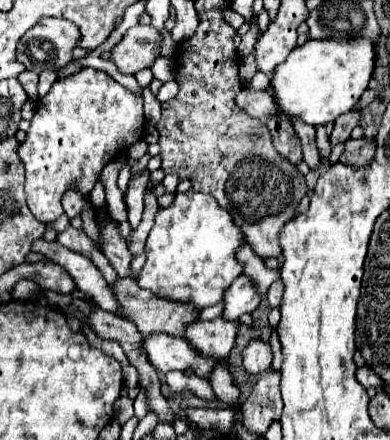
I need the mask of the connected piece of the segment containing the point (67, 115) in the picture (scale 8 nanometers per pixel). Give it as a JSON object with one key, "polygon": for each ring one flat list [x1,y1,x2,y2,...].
{"polygon":[[92,67,56,79,50,93,36,103,26,141,18,149,26,167,26,201,36,219,42,223,58,219,64,213,60,197,70,183,90,193,104,165,144,137,142,103,142,95,128,91,108,73]]}

